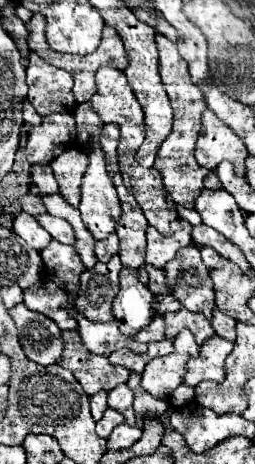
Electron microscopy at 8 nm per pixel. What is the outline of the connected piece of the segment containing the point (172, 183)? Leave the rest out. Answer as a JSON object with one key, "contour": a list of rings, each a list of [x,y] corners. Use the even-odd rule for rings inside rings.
{"contour":[[[156,34],[156,44],[158,44],[158,52],[160,52],[162,84],[164,84],[168,98],[170,98],[172,110],[174,110],[174,126],[172,126],[170,136],[162,142],[162,146],[158,150],[154,168],[162,174],[164,188],[174,198],[174,202],[182,204],[186,208],[194,208],[194,200],[200,194],[200,190],[204,188],[202,180],[208,174],[208,170],[202,168],[194,158],[194,144],[196,144],[196,138],[200,132],[200,116],[206,110],[204,94],[192,84],[190,74],[188,74],[188,66],[184,62],[184,58],[180,56],[178,46],[162,34]]]}

